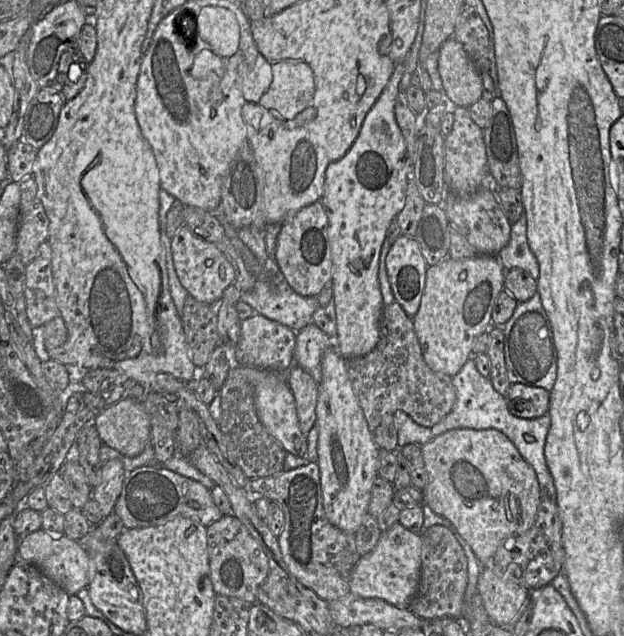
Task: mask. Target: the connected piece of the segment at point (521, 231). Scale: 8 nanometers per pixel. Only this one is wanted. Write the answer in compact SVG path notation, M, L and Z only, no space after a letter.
M525 211L520 219L511 224L510 240L497 255L505 270L521 268L536 281L539 278L539 264L527 240L527 218Z

